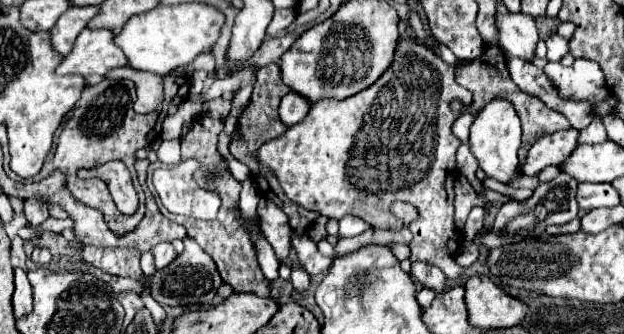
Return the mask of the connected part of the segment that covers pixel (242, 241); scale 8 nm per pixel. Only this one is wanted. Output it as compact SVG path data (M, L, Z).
M224 173L224 179L218 179L218 181L220 183L216 189L220 193L222 205L220 205L218 217L214 221L196 221L190 217L174 217L174 221L184 225L188 231L188 237L196 239L198 245L214 259L224 283L232 285L232 289L236 293L256 293L260 297L270 297L270 281L262 275L262 271L256 263L256 251L248 239L248 231L238 223L238 217L234 211L234 205L240 195L240 183L230 179L226 173Z

